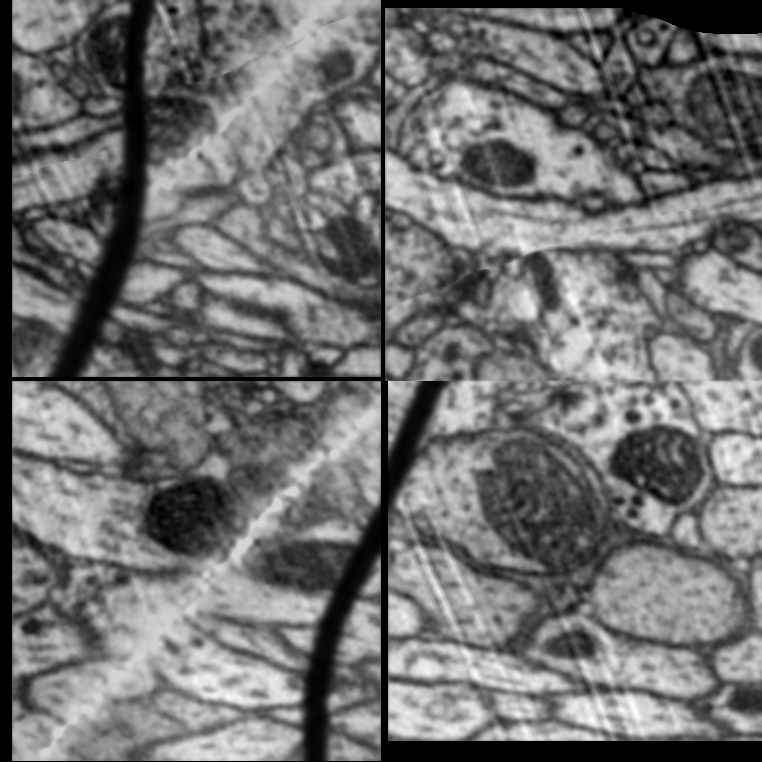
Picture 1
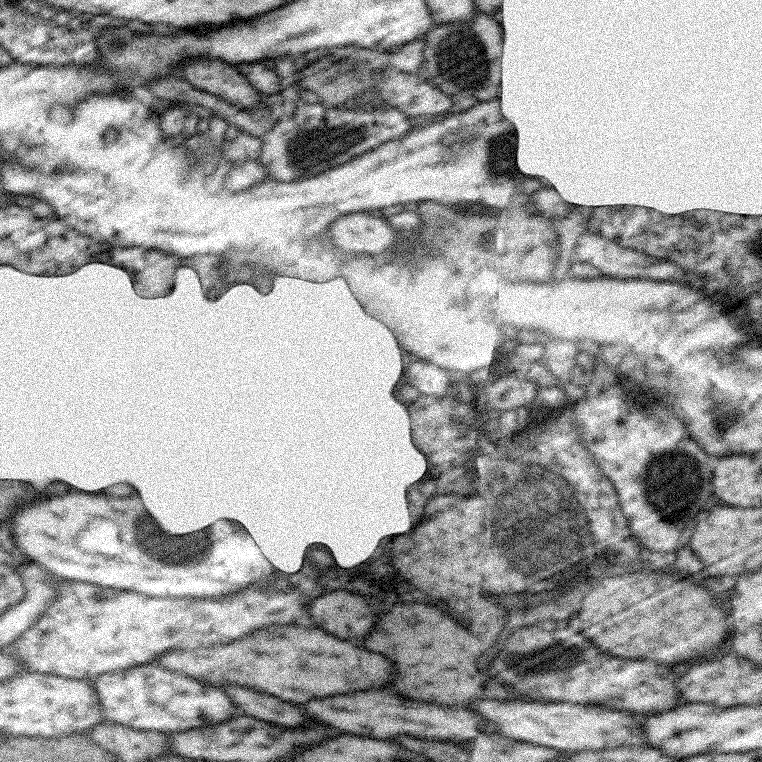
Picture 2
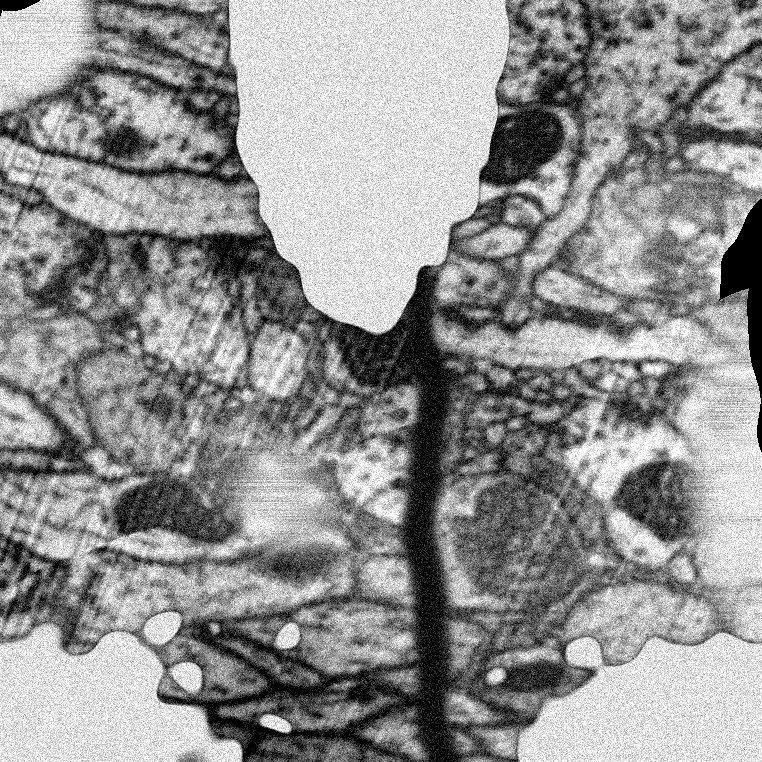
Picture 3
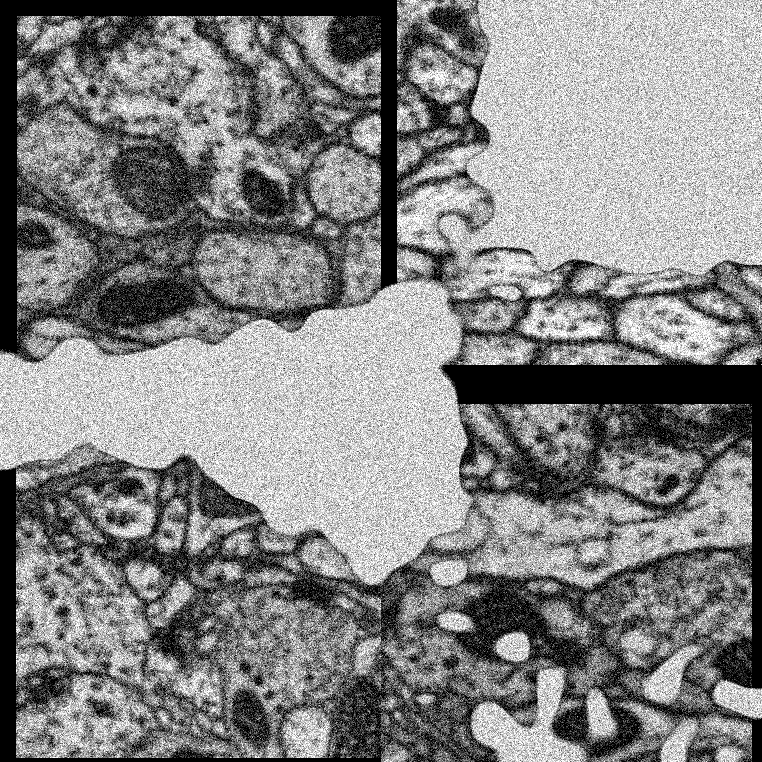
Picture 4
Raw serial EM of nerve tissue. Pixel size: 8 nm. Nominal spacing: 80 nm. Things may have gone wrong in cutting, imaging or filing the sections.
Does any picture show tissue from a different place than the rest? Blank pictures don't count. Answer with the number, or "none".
none

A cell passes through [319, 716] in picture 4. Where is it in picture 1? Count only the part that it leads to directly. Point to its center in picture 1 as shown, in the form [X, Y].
[685, 371]

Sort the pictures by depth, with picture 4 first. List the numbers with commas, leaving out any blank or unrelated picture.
4, 2, 3, 1

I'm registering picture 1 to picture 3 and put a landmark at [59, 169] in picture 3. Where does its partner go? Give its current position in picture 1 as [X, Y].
[430, 187]

